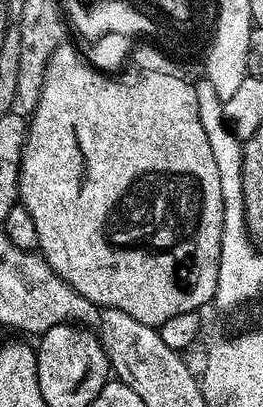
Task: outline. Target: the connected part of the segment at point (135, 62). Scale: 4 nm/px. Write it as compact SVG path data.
M65 41L54 49L45 67L44 83L41 85L36 109L28 124L24 156L20 162L19 202L30 213L30 217L34 217L34 225L38 229L39 254L62 281L98 308L122 309L122 313L130 313L134 321L142 321L142 325L158 329L170 321L174 313L200 311L216 298L224 212L222 184L218 181L218 165L214 162L214 152L206 138L206 129L202 129L195 86L191 82L187 83L183 74L176 79L168 79L168 75L140 75L140 45L131 48L131 54L118 76L120 79L115 79L115 74L93 67L71 42Z

